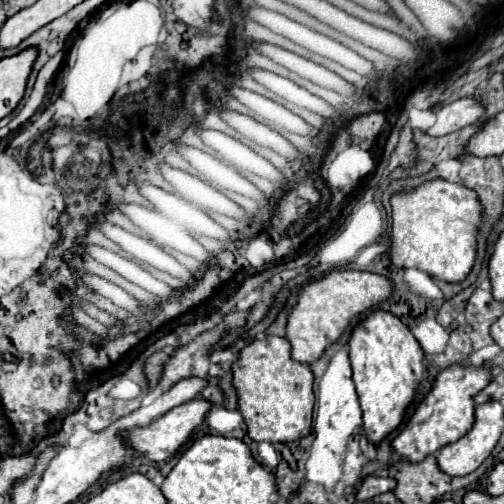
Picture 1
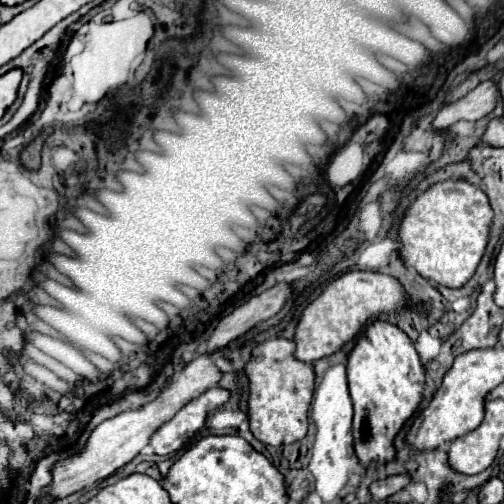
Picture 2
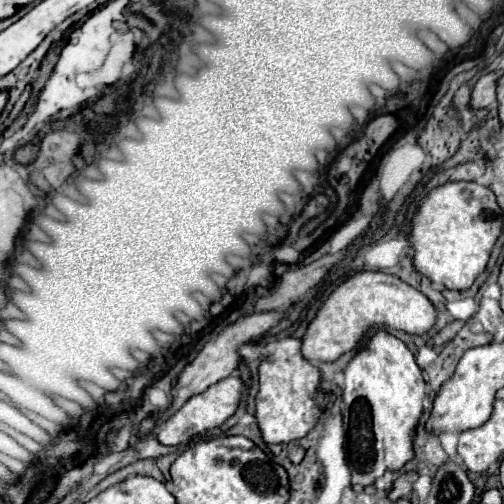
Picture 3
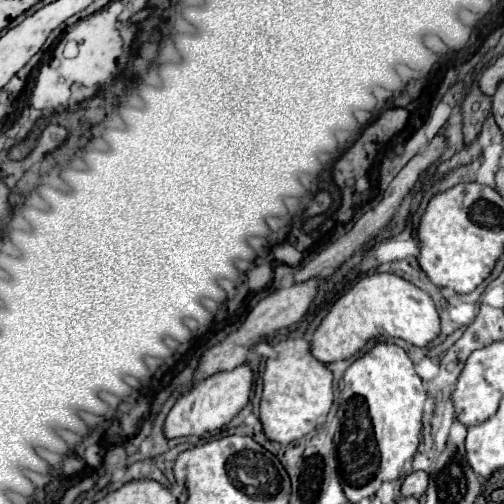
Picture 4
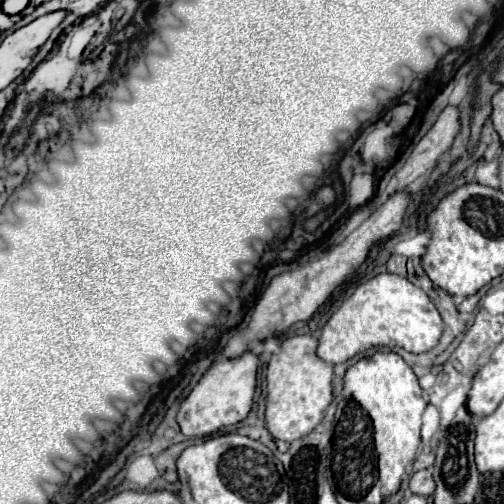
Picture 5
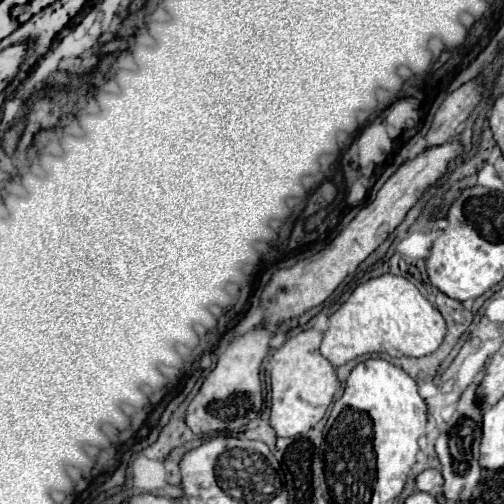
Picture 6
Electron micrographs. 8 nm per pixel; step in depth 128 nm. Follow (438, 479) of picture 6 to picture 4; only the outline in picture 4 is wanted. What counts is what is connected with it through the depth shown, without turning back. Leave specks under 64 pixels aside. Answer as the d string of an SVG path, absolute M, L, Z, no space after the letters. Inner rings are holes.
M412 472L406 476L402 484L402 496L414 496L420 498L428 488L428 474L426 472Z

